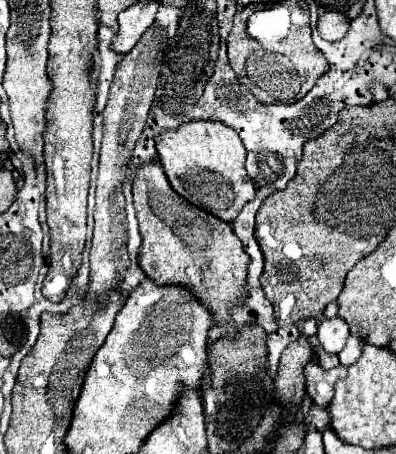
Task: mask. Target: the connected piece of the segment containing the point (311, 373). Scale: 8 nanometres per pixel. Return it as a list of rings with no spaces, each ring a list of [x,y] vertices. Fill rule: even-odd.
[[[310,361],[304,367],[304,377],[306,377],[306,393],[310,395],[310,399],[320,405],[320,407],[328,407],[332,397],[334,397],[334,385],[336,381],[340,381],[342,377],[346,377],[346,367],[338,365],[336,369],[320,369],[320,365],[316,365],[314,361]]]

